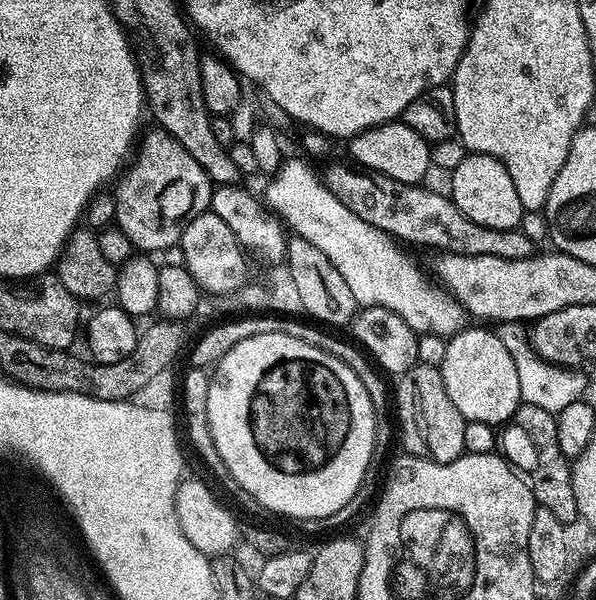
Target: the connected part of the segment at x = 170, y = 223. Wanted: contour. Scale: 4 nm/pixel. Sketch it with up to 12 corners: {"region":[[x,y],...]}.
{"region":[[164,129],[112,190],[134,250],[174,248],[210,208],[207,171]]}

